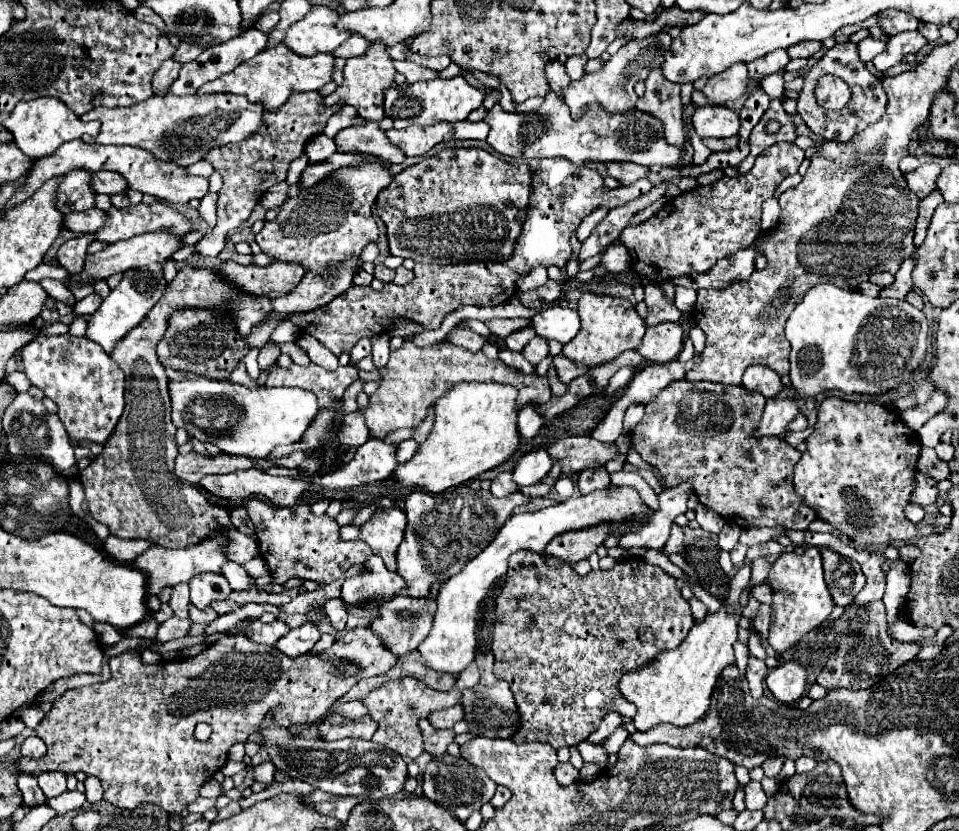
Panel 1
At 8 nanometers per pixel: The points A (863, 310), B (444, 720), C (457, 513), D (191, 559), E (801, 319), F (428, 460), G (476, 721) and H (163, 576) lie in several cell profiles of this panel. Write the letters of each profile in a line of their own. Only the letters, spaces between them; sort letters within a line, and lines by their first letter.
A E
B
C
D H
F
G

